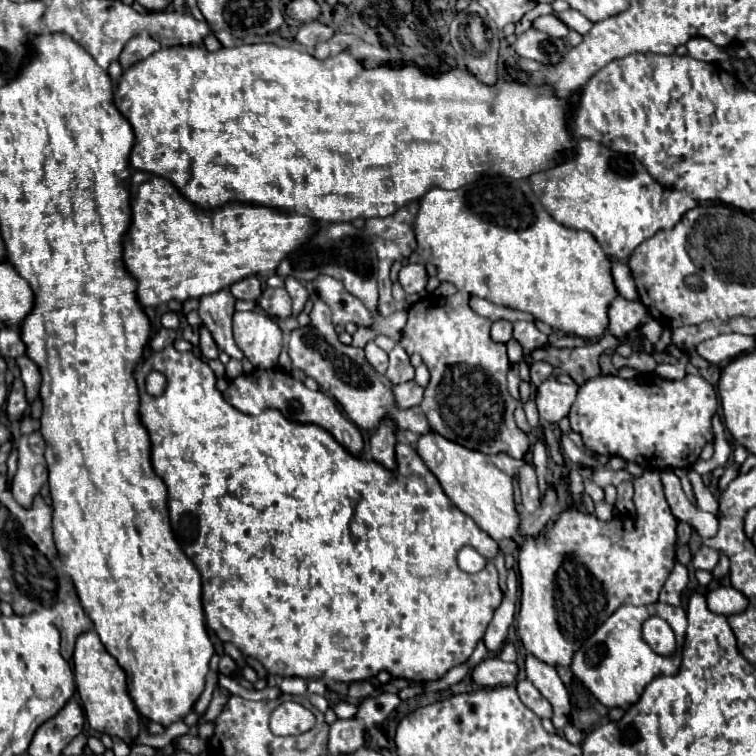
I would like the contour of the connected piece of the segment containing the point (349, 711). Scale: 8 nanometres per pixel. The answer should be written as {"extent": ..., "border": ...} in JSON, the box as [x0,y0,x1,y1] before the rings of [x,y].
{"extent":[332,702,356,718],"border":[[[338,702],[338,704],[332,706],[332,710],[338,718],[352,718],[356,714],[356,706],[348,704],[348,702]]]}

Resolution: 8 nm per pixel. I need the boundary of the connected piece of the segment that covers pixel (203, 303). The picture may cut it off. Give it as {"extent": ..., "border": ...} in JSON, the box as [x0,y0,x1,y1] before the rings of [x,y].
{"extent":[200,290,242,360],"border":[[[220,290],[216,294],[204,296],[200,300],[200,318],[216,342],[216,346],[226,352],[230,358],[242,360],[242,352],[236,348],[232,340],[232,314],[234,314],[234,296],[228,290]]]}

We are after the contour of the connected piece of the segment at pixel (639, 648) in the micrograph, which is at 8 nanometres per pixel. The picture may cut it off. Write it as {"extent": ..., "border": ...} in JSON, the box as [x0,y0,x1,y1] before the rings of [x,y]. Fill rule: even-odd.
{"extent":[570,602,686,708],"border":[[[654,602],[650,608],[624,604],[598,628],[598,634],[594,634],[586,642],[586,646],[574,654],[570,668],[604,706],[608,706],[608,708],[632,706],[642,696],[644,686],[658,672],[678,672],[680,670],[680,664],[682,664],[680,650],[684,646],[684,628],[686,628],[686,618],[684,618],[682,608],[674,608],[674,606],[662,604],[662,602]],[[650,614],[664,618],[670,624],[670,628],[674,630],[676,644],[678,644],[678,652],[674,656],[666,658],[666,656],[652,652],[646,646],[646,642],[640,638],[640,624]]]}

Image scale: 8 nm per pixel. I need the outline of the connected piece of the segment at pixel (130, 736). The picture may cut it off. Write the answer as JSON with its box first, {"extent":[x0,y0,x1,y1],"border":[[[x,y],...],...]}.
{"extent":[72,630,140,744],"border":[[[94,630],[78,636],[72,660],[74,680],[88,724],[98,732],[116,736],[116,738],[132,744],[138,738],[140,714],[138,714],[132,698],[128,694],[128,688],[126,688],[126,672],[106,652],[106,648],[102,646],[102,642]]]}

